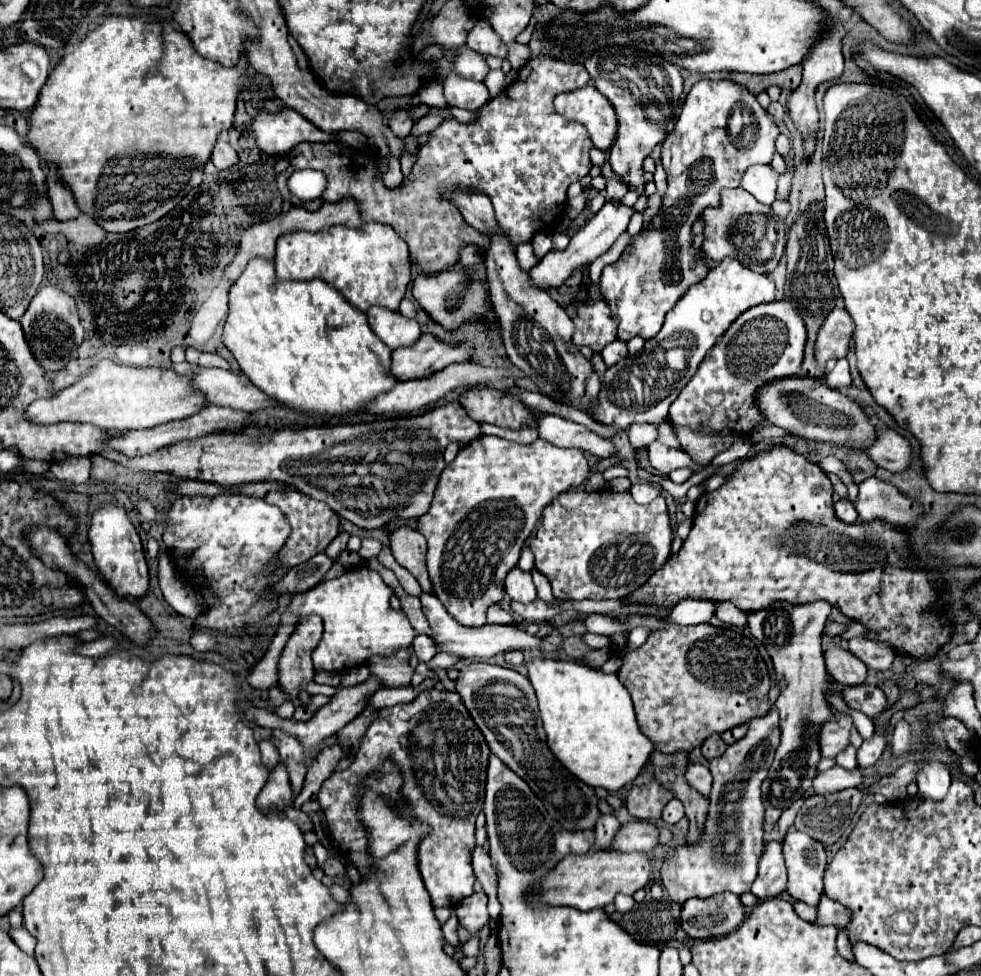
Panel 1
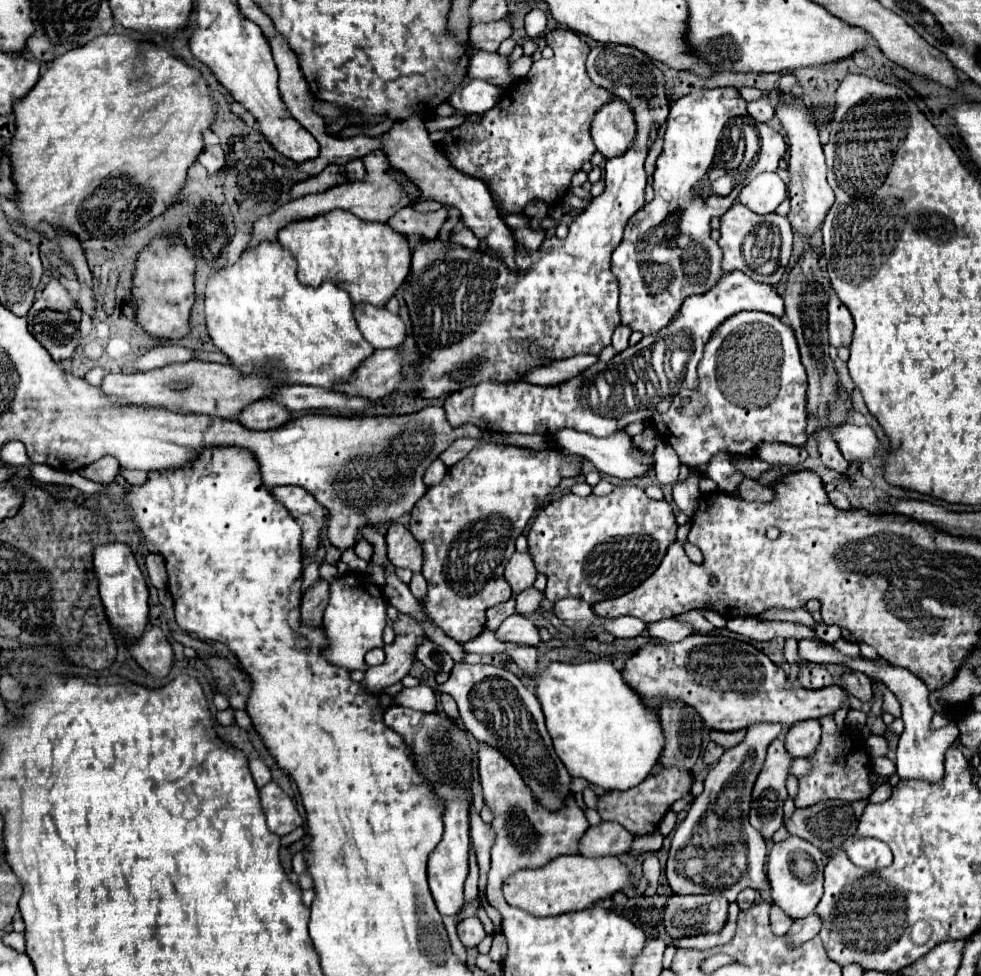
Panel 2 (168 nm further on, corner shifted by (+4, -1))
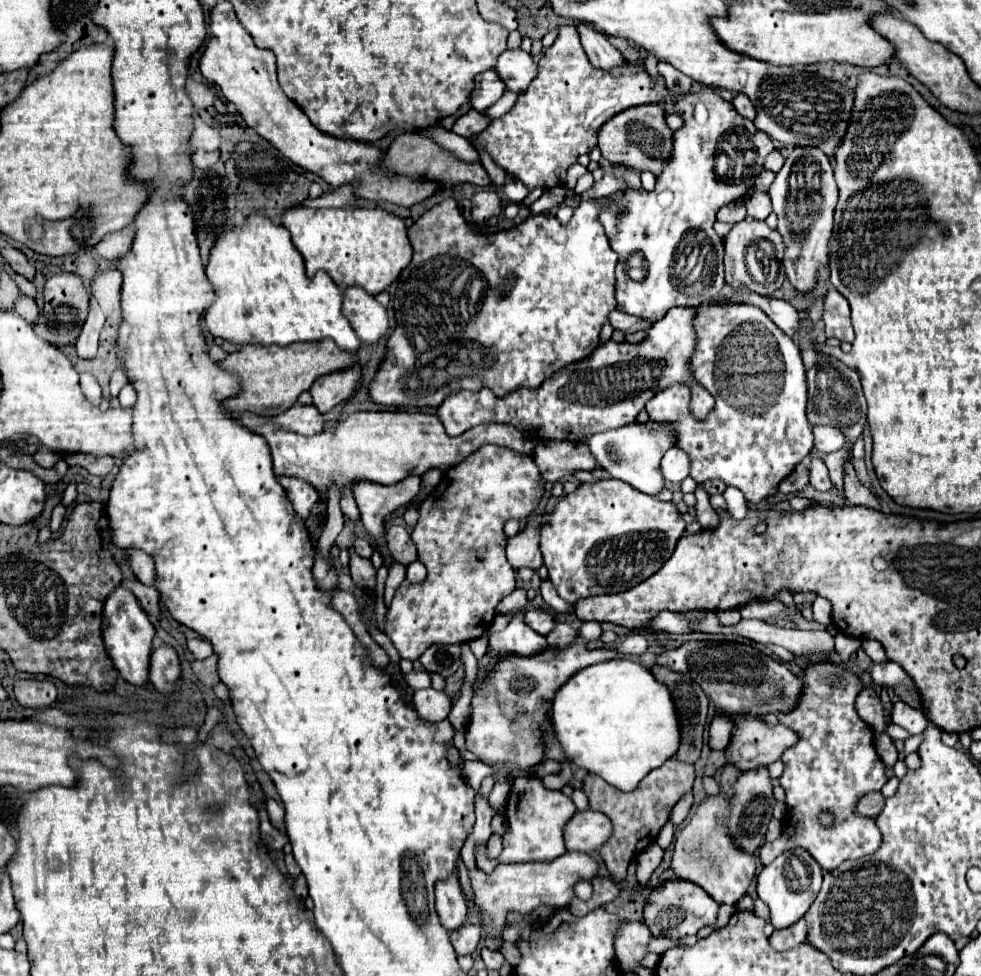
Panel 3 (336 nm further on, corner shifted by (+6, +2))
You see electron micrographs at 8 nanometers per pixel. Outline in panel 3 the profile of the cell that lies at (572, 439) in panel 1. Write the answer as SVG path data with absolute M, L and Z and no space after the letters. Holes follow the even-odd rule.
M646 421L646 423L630 423L620 429L612 429L606 433L592 435L586 439L590 451L594 453L598 465L606 469L612 477L632 485L634 489L656 497L664 489L664 475L660 471L660 459L664 453L676 445L678 431L674 423L656 423L656 421Z

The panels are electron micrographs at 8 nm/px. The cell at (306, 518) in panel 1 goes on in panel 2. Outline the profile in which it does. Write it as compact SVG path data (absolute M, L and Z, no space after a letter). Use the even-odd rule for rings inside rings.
M276 486L270 492L280 504L286 506L290 516L302 528L302 554L314 556L318 550L322 526L326 522L324 506L300 486Z

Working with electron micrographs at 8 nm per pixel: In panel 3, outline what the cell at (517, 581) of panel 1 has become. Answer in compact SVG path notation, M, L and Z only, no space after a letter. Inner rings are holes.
M534 515L528 519L526 527L520 531L520 535L508 539L506 555L508 563L514 569L520 567L530 567L530 569L540 569L542 565L542 553L540 553L540 525L546 523L546 515Z

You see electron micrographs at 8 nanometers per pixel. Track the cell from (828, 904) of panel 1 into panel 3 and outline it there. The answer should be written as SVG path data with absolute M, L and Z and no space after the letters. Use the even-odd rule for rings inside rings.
M800 919L800 921L794 923L792 927L774 931L774 933L770 935L770 945L772 945L776 951L788 951L788 949L794 949L794 947L798 947L800 943L804 943L804 939L806 939L806 921Z

